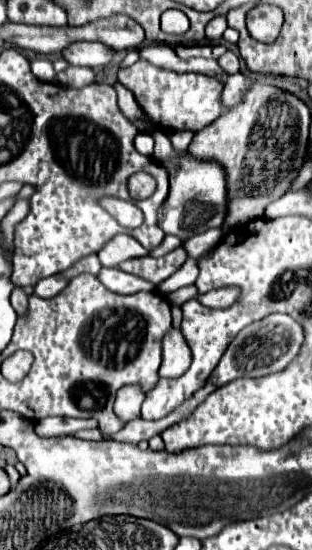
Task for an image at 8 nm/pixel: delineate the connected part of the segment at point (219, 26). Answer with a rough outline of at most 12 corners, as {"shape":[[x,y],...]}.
{"shape":[[225,16],[207,24],[207,38],[221,40],[227,30]]}

